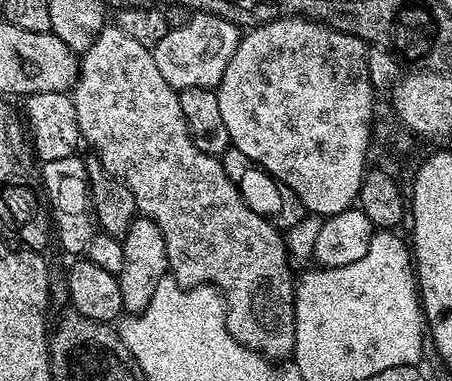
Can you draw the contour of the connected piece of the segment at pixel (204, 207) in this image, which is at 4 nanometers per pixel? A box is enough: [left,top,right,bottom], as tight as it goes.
[72,27,296,359]

